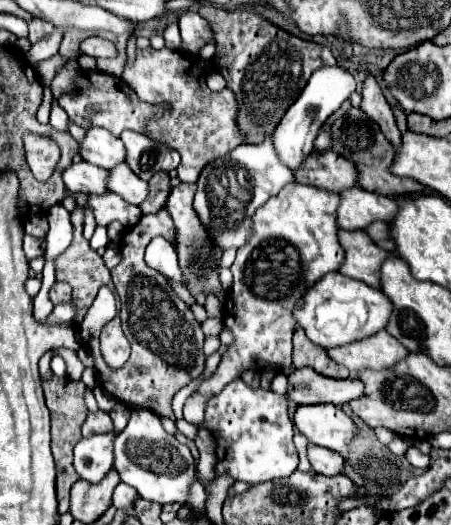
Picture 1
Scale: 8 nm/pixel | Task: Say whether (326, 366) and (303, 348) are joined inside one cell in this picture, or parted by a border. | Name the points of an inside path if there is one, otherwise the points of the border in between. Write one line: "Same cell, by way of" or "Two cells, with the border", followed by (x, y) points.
Same cell, by way of (316, 353)

